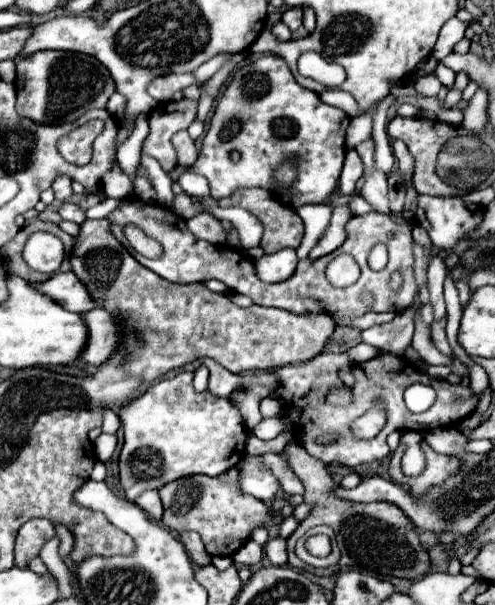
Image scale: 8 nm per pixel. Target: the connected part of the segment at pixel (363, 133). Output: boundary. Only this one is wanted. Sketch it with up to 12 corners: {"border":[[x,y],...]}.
{"border":[[356,116],[346,130],[346,144],[356,144],[372,136],[372,116]]}

